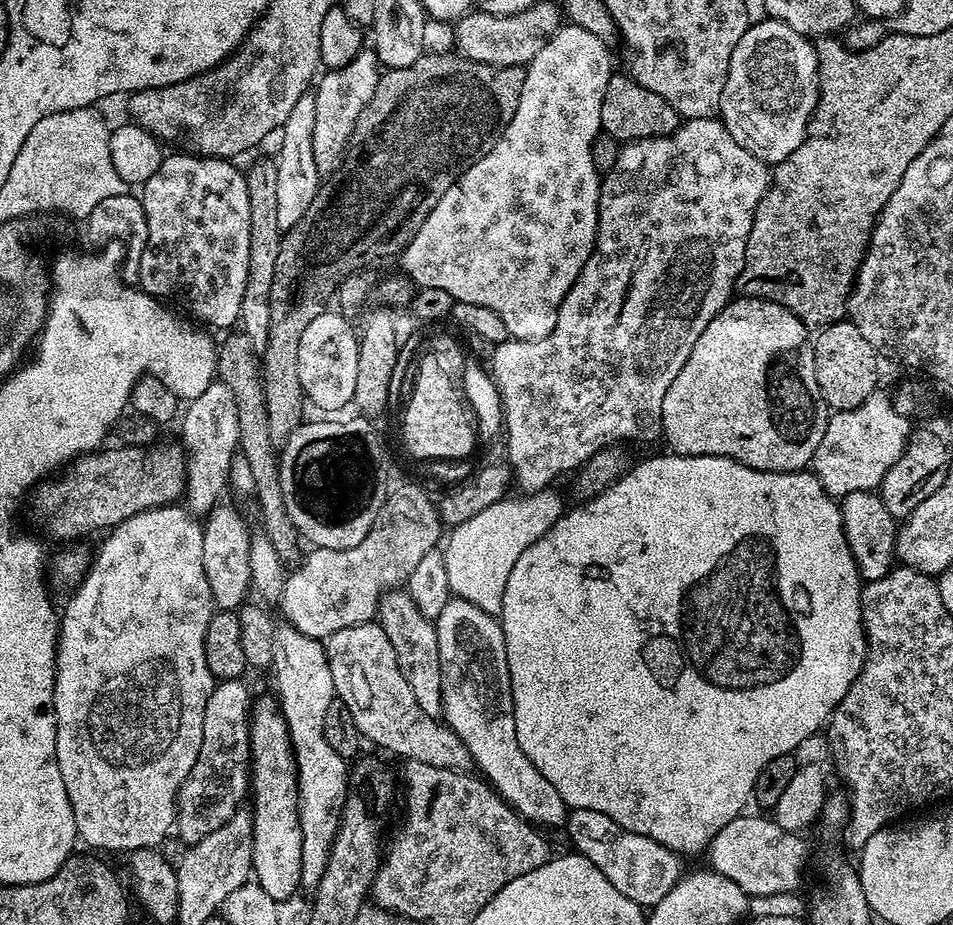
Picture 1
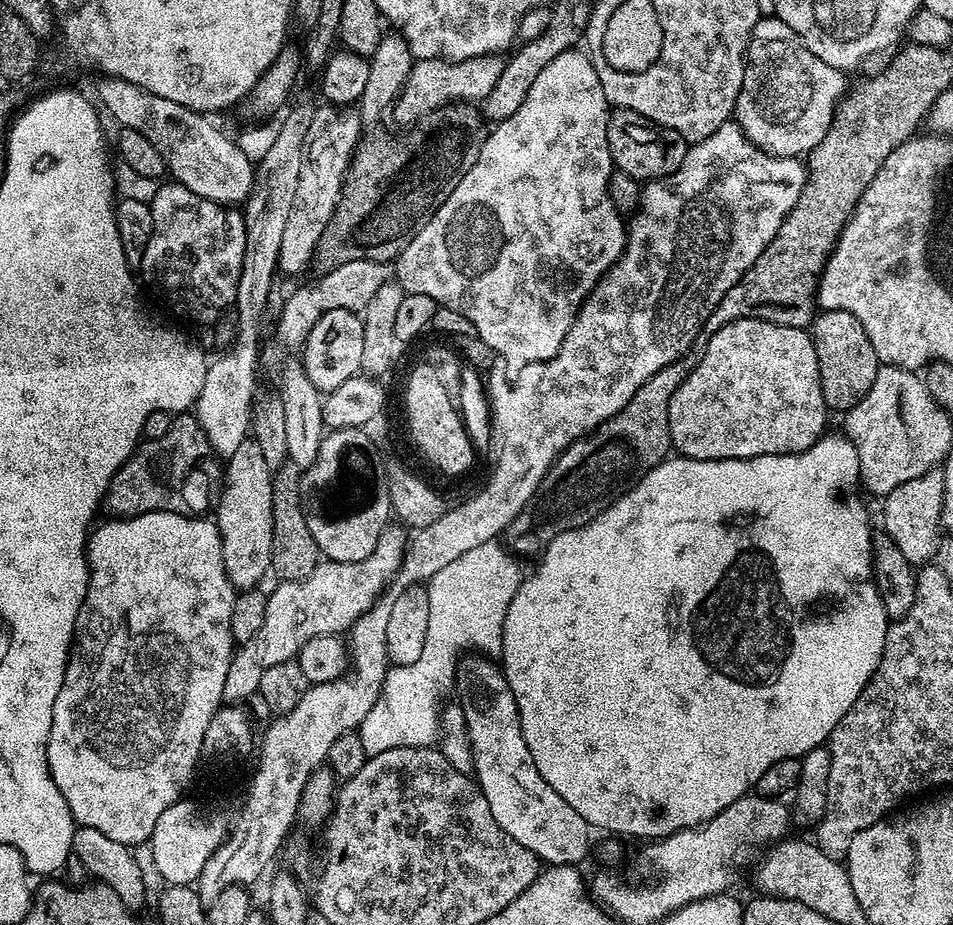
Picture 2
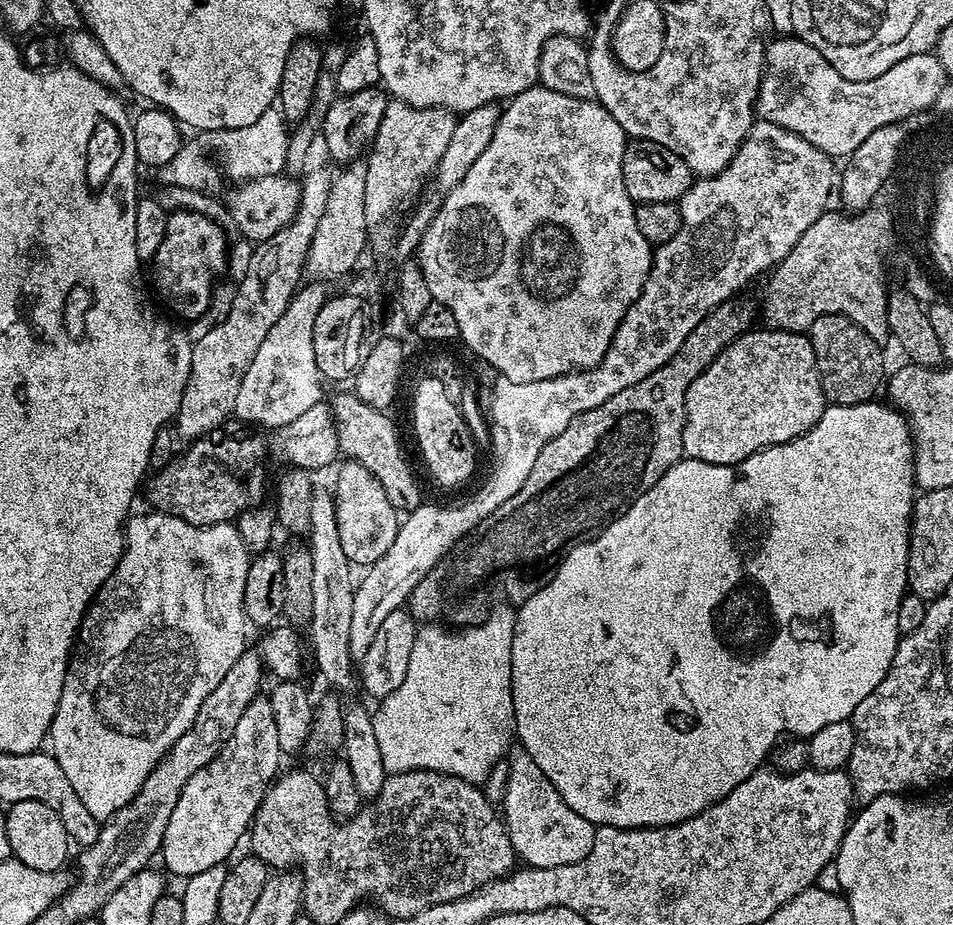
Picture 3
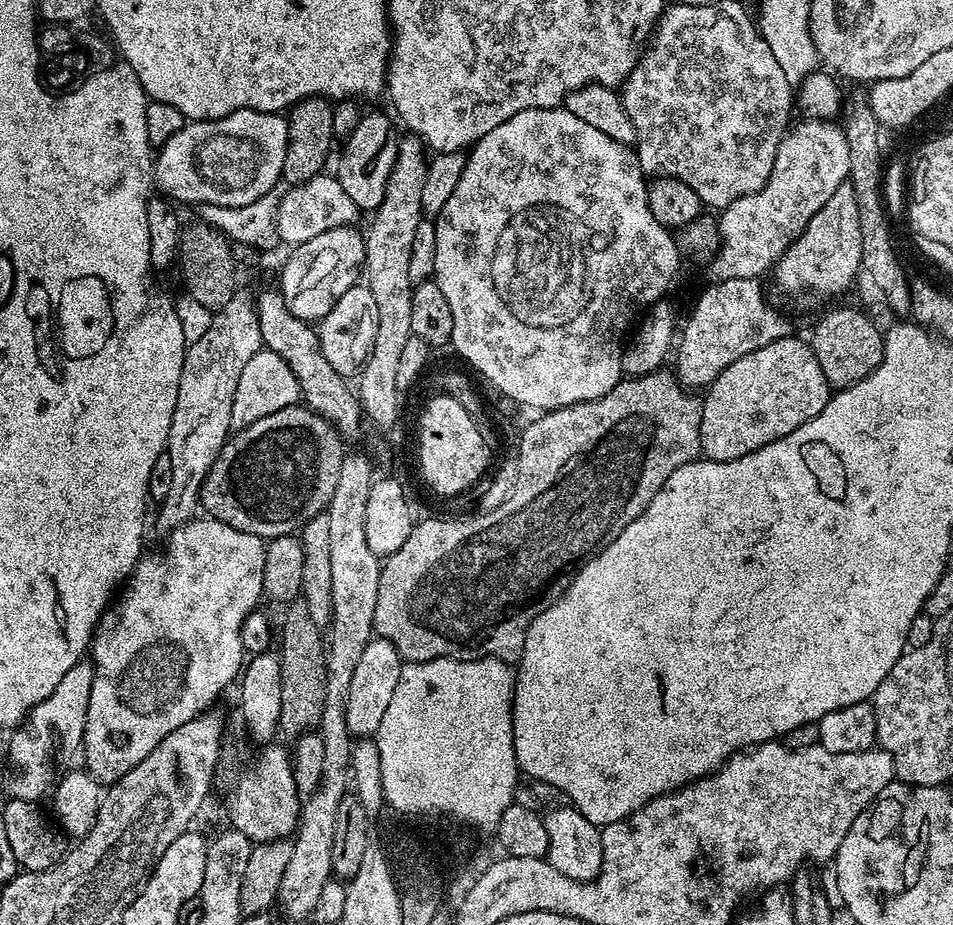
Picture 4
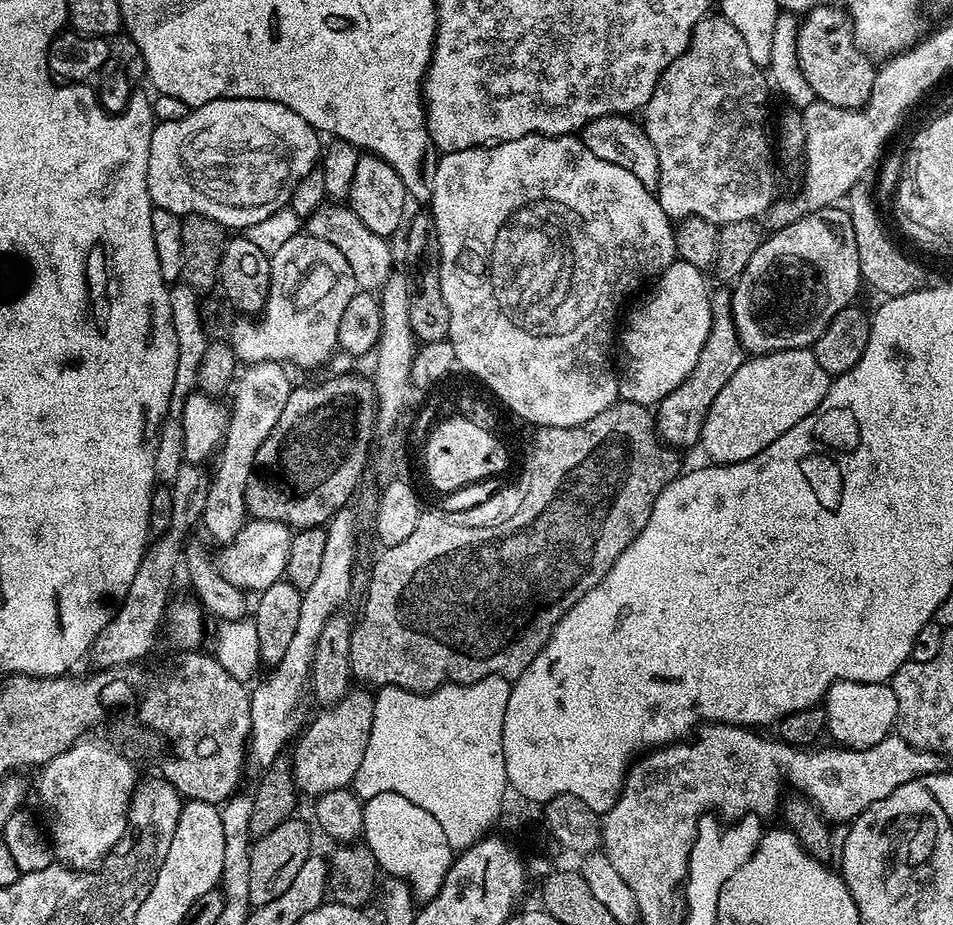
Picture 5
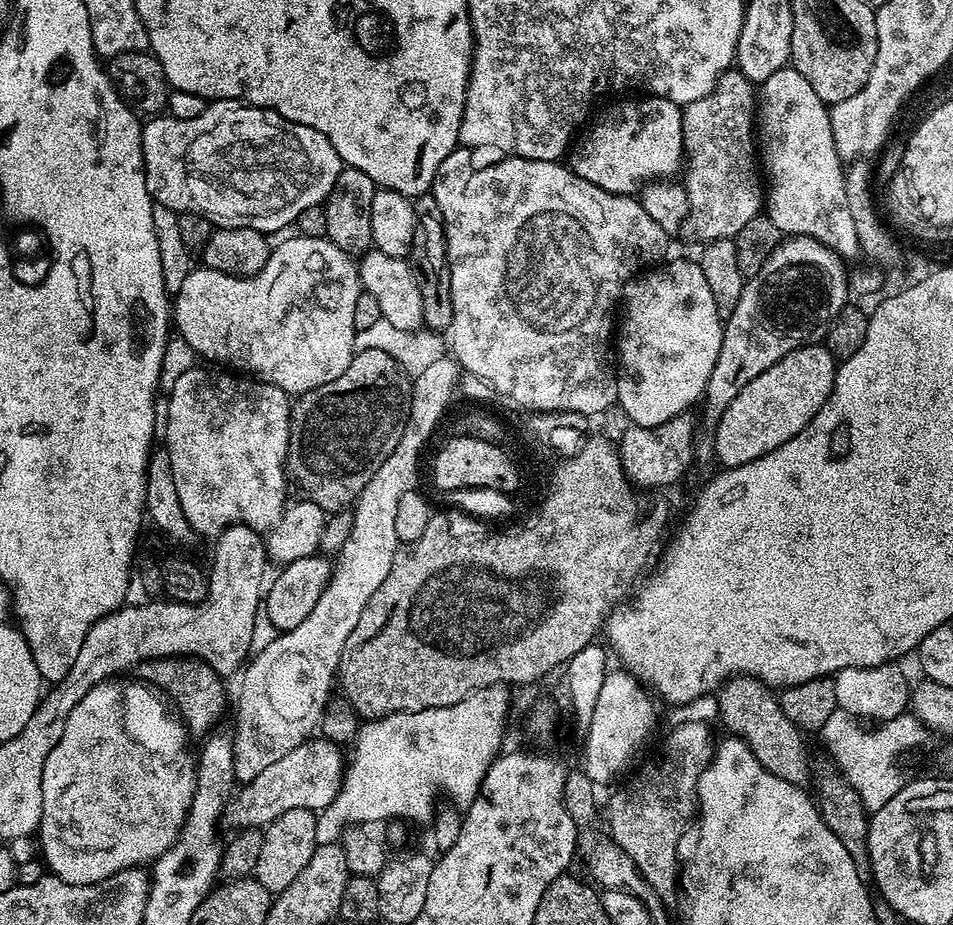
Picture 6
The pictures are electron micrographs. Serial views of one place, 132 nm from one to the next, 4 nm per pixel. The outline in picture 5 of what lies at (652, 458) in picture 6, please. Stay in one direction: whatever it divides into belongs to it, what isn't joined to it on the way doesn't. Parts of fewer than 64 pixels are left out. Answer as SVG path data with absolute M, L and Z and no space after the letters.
M727 287L720 288L711 293L712 297L712 325L710 334L706 334L706 346L698 354L694 368L684 382L676 390L670 390L666 398L662 398L655 405L656 435L670 448L683 450L683 448L696 448L700 442L702 426L706 422L706 414L710 406L714 406L714 398L722 391L722 386L730 382L734 370L742 366L746 353L736 333L736 322L732 317L732 298Z

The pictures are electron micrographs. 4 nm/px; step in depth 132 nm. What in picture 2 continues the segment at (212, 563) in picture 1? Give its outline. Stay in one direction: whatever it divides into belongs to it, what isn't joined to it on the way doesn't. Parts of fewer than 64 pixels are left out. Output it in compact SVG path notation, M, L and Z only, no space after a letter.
M251 438L244 440L234 454L227 457L224 468L224 483L226 486L218 496L214 513L214 519L219 527L220 541L222 542L223 565L226 566L227 576L230 578L234 588L247 590L257 587L260 580L269 573L271 569L270 554L273 550L273 473L266 464L262 455L262 448L256 440Z

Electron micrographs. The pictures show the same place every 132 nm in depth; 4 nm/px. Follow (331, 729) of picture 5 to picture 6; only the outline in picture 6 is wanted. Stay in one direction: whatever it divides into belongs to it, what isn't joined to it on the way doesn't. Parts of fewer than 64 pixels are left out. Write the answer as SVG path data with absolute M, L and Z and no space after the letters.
M325 738L305 740L302 746L278 758L278 762L273 762L266 770L262 770L262 774L258 774L258 778L243 787L244 793L227 805L223 823L228 823L232 830L263 829L282 818L286 810L310 810L317 814L323 812L335 802L340 785L344 782L346 756L340 752L343 752L341 745L334 741Z

